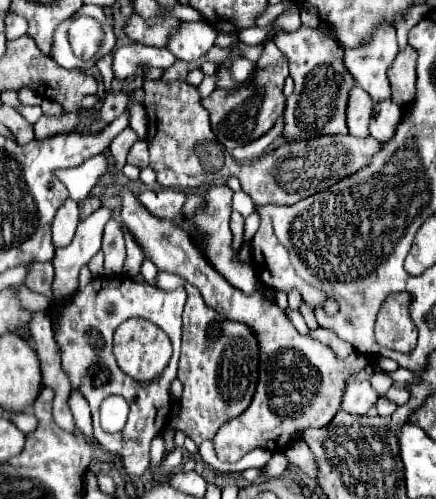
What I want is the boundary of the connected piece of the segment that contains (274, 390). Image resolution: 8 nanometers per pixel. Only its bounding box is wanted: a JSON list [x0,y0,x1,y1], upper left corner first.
[118,185,368,461]

